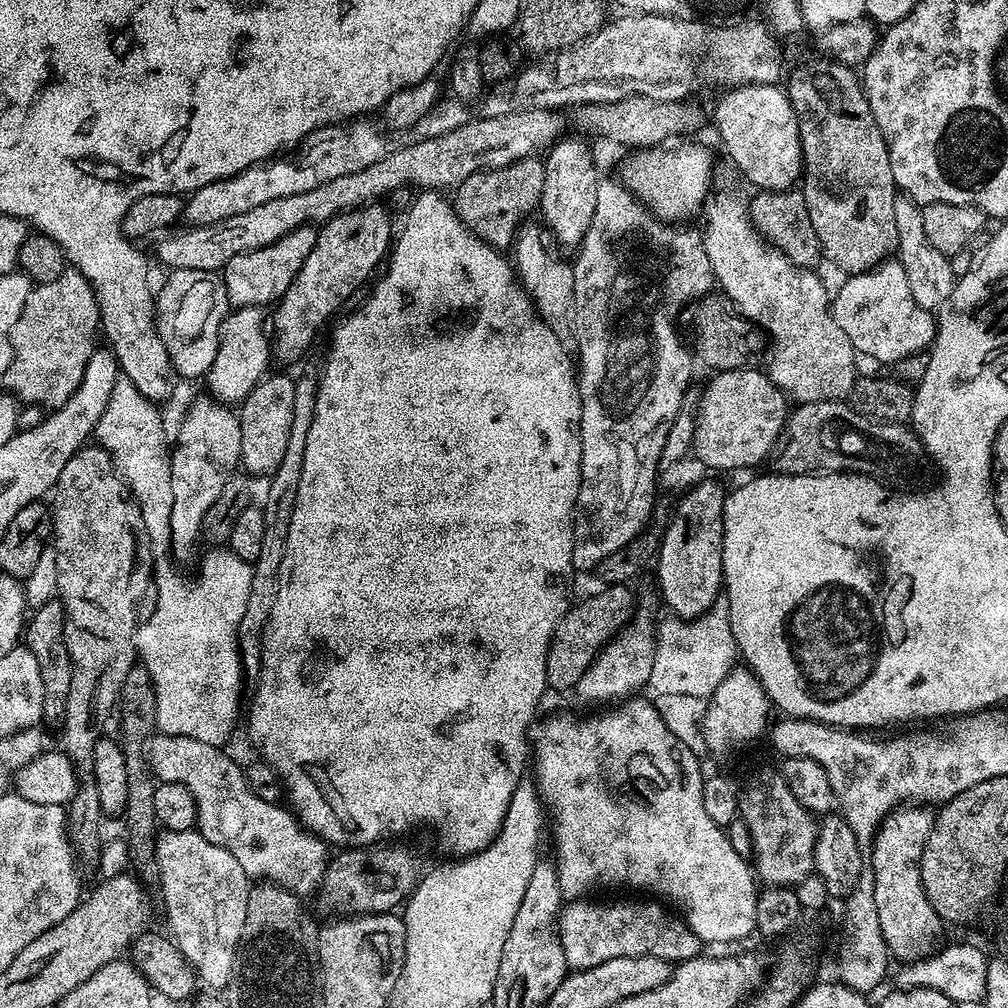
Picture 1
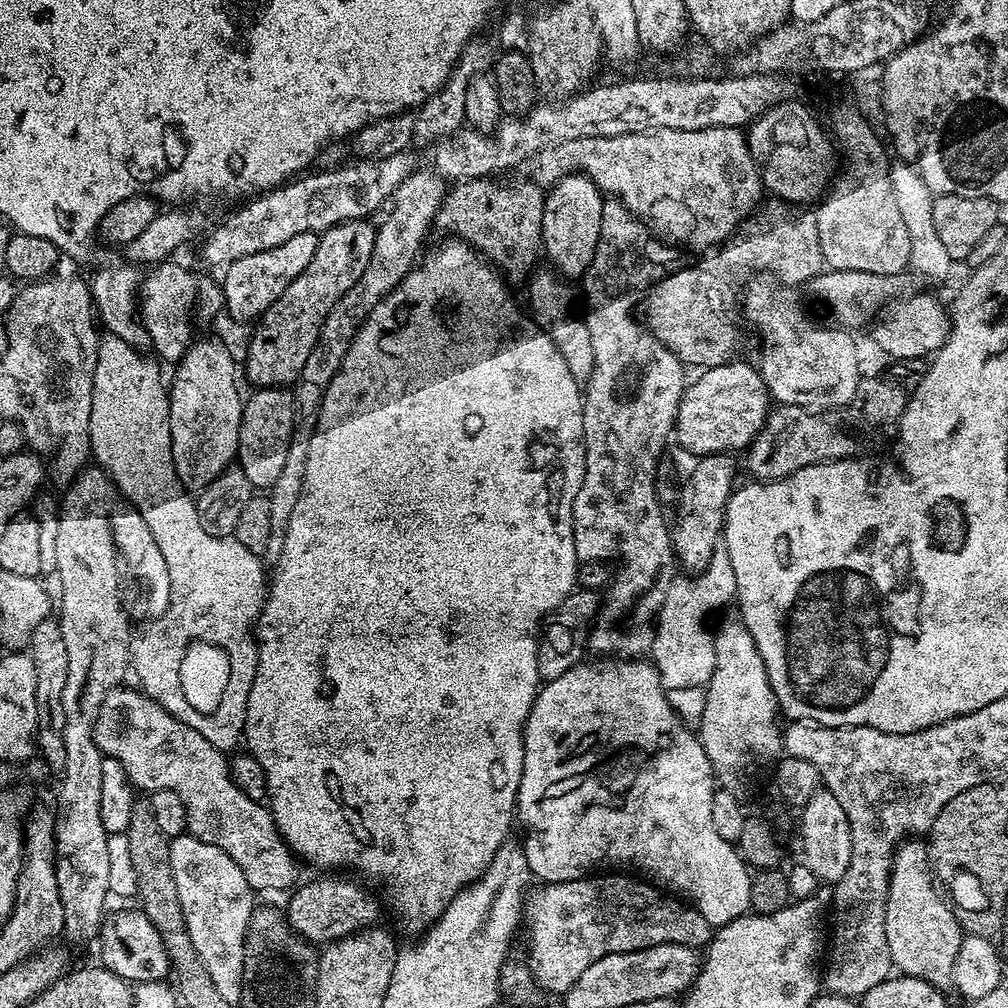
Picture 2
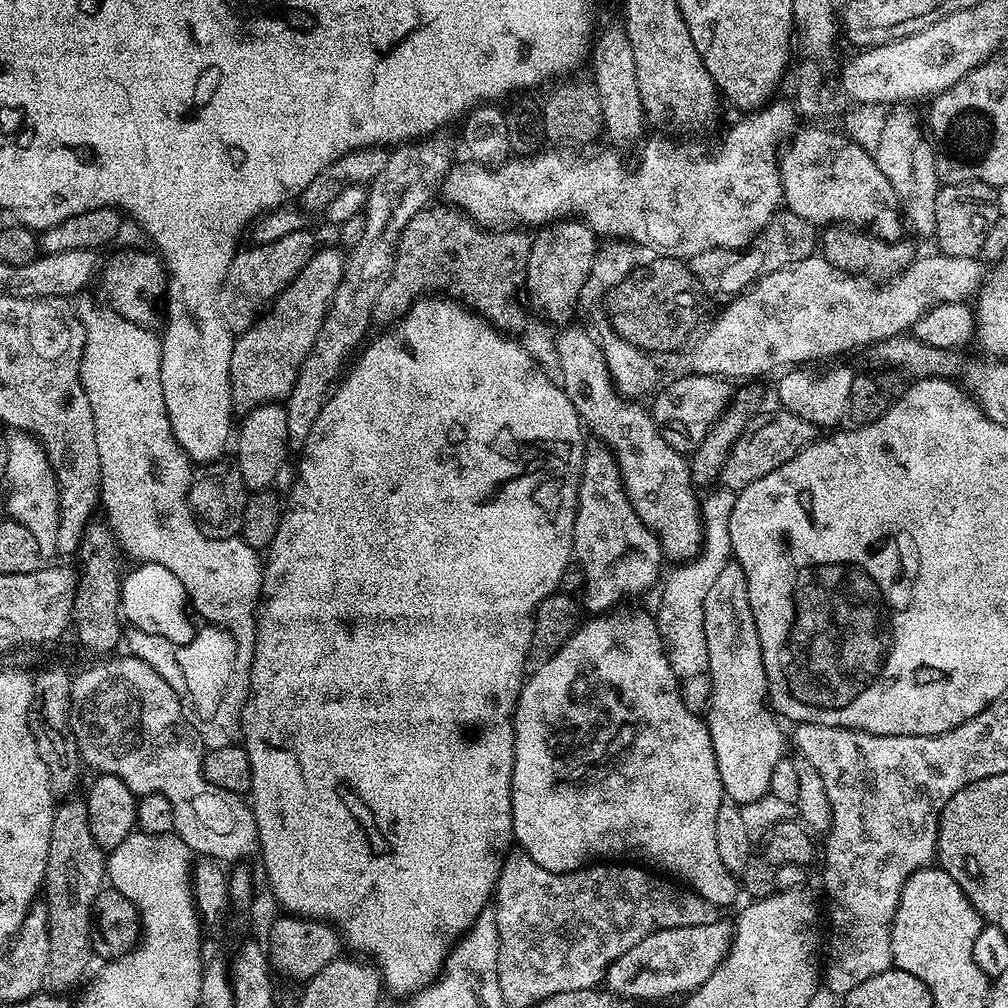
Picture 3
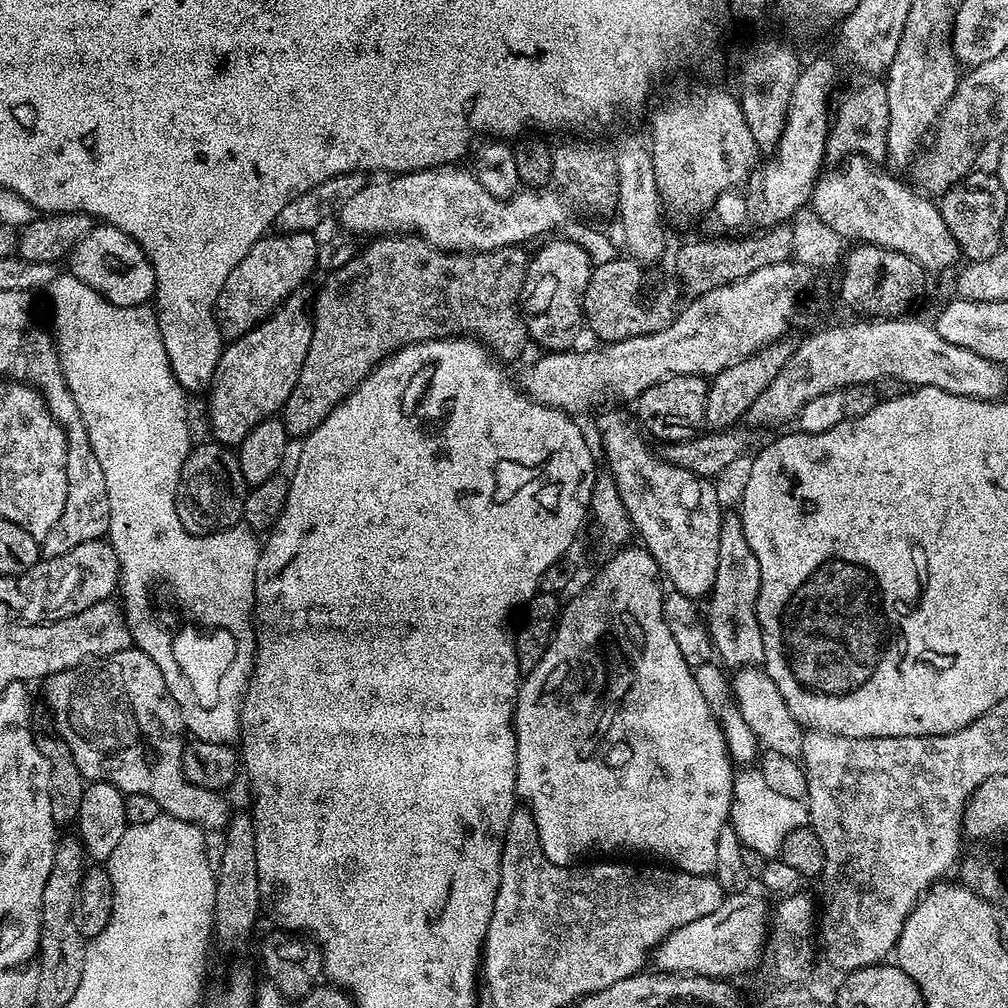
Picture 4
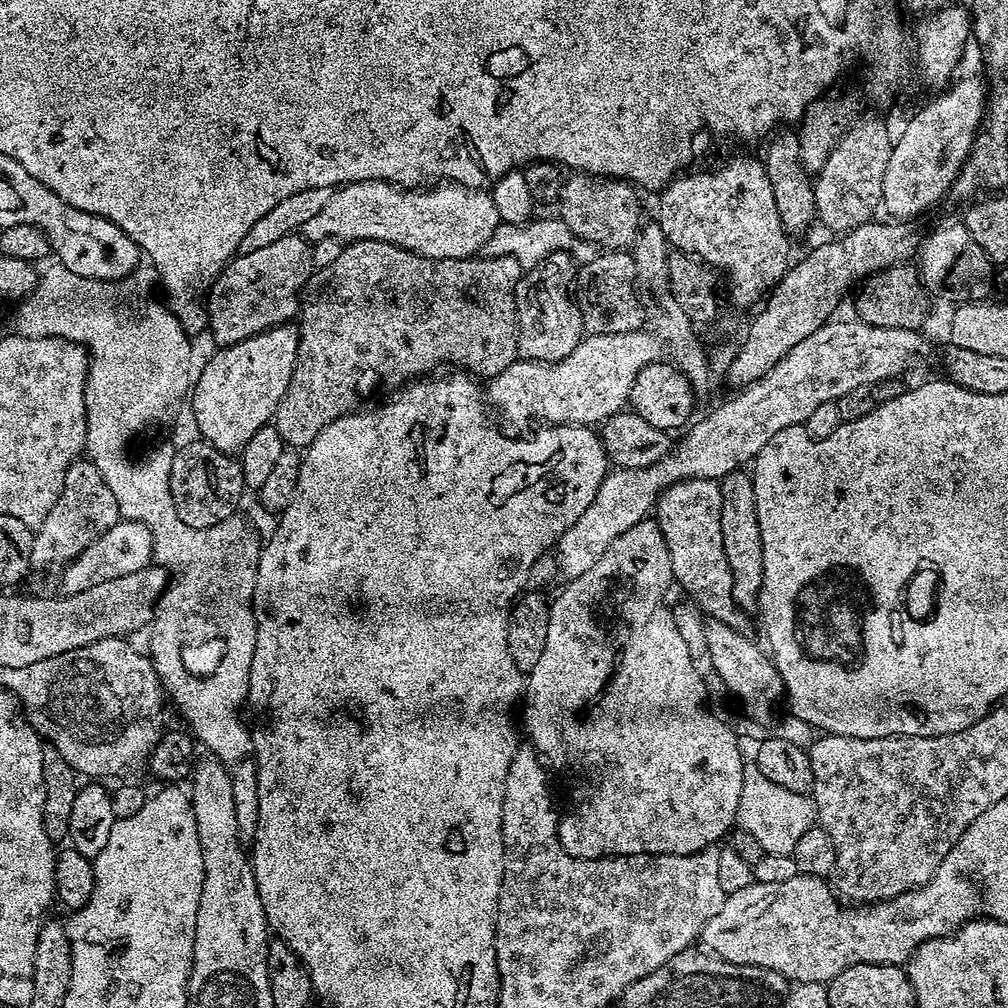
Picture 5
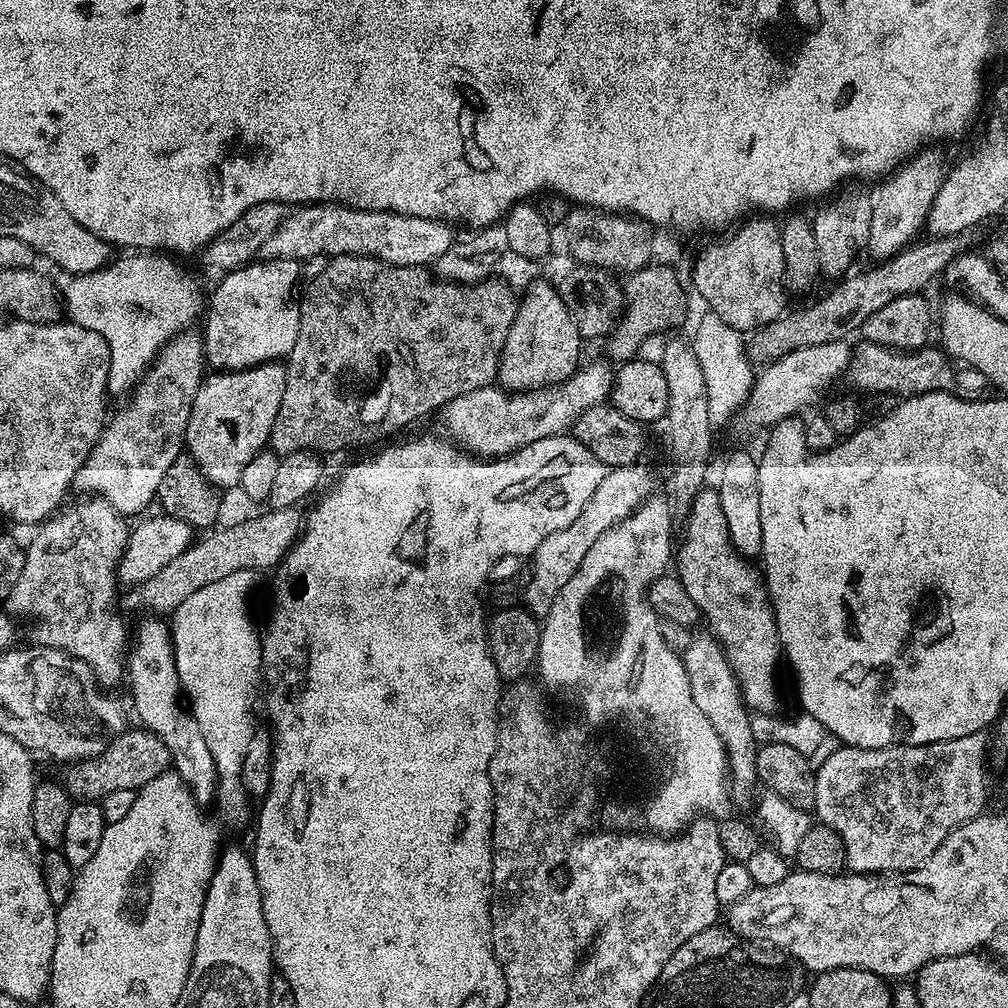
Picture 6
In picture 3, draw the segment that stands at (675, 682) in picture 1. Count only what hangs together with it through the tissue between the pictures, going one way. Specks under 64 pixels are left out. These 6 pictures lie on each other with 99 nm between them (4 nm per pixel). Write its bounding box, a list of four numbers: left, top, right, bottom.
[654,486,736,681]

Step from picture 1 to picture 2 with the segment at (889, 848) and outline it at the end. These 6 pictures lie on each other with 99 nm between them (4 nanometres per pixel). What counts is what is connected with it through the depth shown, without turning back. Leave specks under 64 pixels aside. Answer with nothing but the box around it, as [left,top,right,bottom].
[885,839,965,989]

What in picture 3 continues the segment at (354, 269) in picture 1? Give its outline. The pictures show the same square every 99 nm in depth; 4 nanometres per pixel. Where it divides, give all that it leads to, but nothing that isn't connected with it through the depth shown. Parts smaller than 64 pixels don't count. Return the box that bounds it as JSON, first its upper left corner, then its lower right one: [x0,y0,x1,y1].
[230,247,345,409]

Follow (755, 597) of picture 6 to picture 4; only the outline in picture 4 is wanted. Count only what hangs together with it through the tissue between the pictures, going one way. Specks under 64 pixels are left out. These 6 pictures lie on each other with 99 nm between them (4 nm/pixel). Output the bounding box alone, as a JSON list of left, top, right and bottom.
[596,412,722,597]

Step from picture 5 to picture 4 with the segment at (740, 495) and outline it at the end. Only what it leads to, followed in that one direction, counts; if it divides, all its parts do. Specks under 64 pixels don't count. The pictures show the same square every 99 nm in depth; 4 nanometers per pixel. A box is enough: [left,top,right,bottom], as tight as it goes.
[706,512,764,667]

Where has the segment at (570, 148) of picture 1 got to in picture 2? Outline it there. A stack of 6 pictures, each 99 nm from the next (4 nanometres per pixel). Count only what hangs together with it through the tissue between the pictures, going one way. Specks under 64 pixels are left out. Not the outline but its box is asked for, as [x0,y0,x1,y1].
[540,174,605,278]

